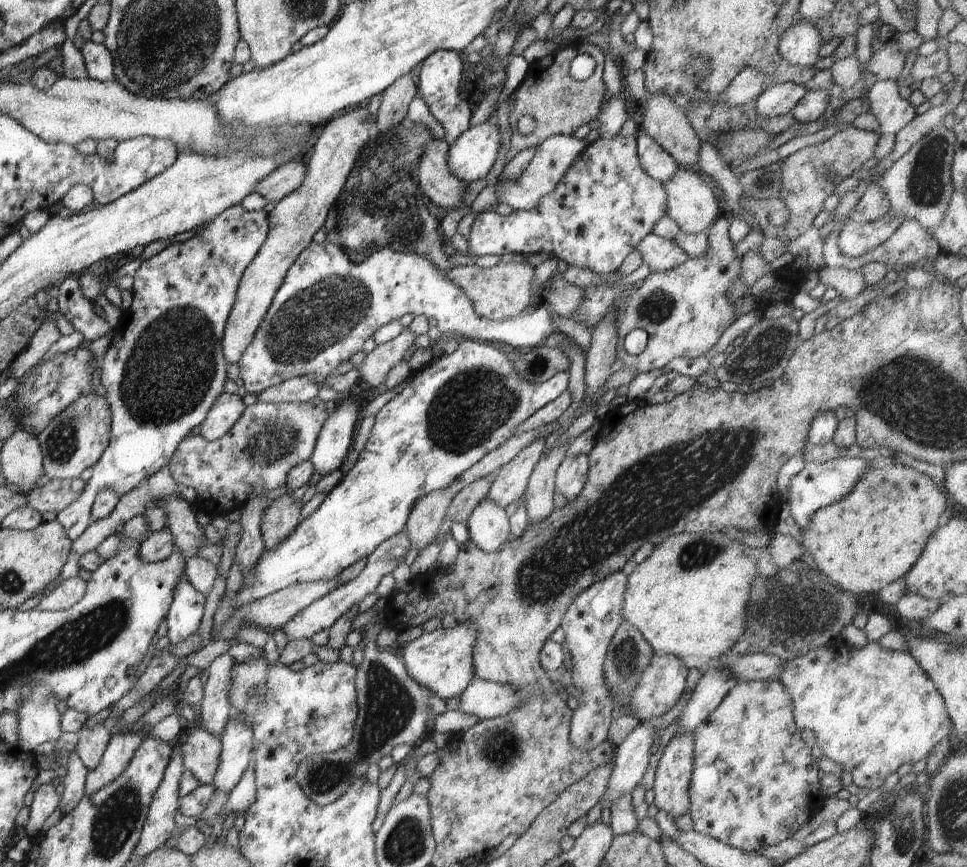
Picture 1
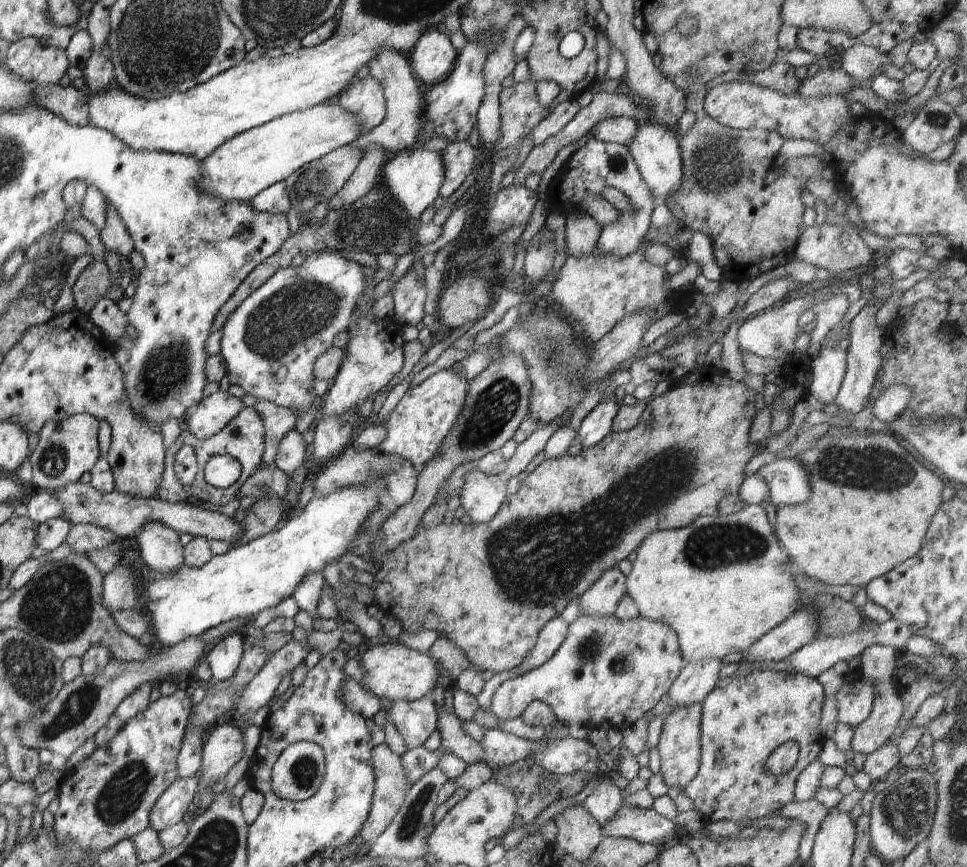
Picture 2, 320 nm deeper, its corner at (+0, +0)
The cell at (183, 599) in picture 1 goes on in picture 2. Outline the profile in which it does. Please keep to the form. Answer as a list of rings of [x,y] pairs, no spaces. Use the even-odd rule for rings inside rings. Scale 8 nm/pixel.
[[[146,522],[138,530],[135,538],[140,547],[140,556],[150,571],[168,576],[184,566],[184,548],[179,536],[160,522]]]

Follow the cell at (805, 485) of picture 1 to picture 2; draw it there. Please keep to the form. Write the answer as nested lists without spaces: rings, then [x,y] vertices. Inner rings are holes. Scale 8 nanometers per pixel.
[[[798,458],[776,459],[756,472],[770,488],[770,500],[778,507],[796,506],[812,496],[808,470]]]

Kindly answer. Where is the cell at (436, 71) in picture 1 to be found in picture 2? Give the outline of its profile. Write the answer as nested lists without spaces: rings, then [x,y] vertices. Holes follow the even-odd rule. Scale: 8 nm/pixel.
[[[432,29],[420,36],[408,55],[413,72],[423,83],[434,84],[452,71],[458,52],[444,29]]]

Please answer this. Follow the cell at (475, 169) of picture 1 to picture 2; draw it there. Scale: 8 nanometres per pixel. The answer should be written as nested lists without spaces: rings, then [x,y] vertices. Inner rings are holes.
[[[418,149],[398,153],[383,166],[381,184],[387,188],[390,197],[394,198],[414,219],[419,219],[424,210],[431,206],[438,196],[444,182],[444,162],[442,151]]]

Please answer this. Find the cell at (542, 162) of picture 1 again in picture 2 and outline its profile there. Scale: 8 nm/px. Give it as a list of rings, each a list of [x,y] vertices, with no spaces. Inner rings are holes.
[[[468,141],[454,142],[444,148],[444,182],[440,188],[442,198],[450,198],[472,172],[476,158],[479,159],[476,151]]]

